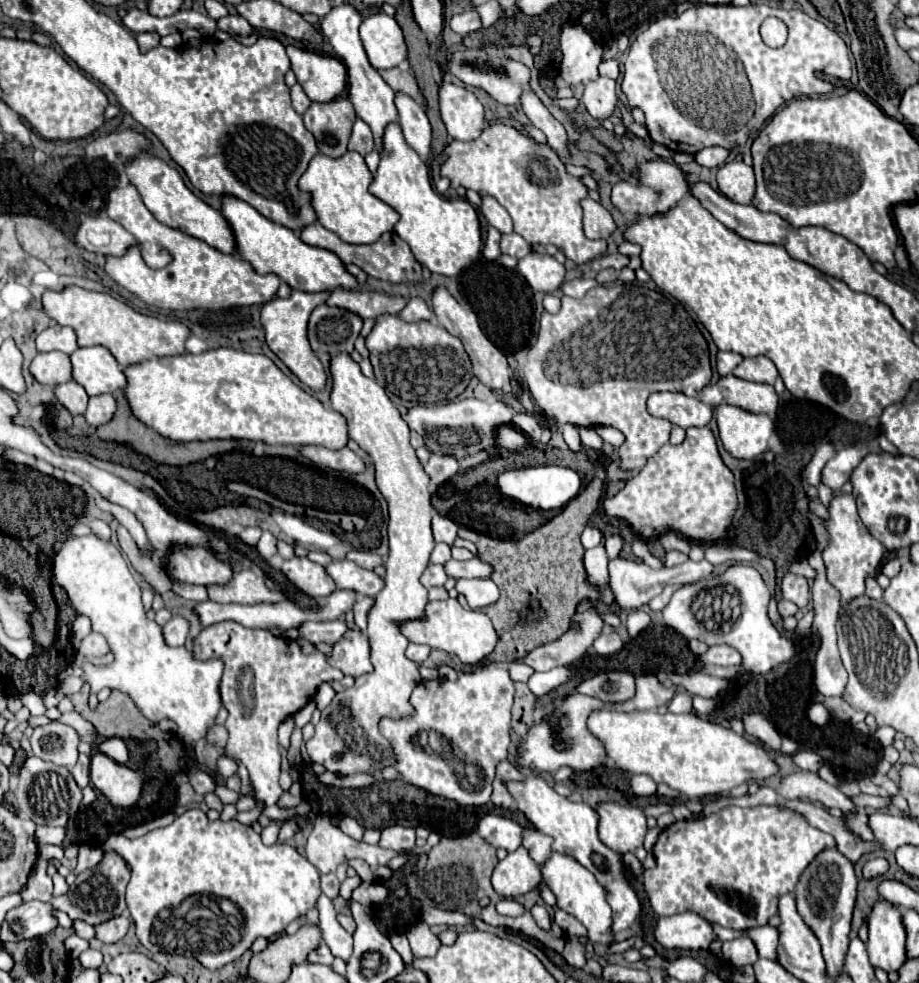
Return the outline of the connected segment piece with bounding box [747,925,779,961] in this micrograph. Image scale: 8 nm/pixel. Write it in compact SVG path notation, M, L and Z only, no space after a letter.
M771 925L755 927L755 929L749 929L747 935L753 939L755 945L759 945L761 957L767 957L767 959L775 961L775 955L771 953L771 945L775 945L779 941L779 929L777 927L771 927Z

